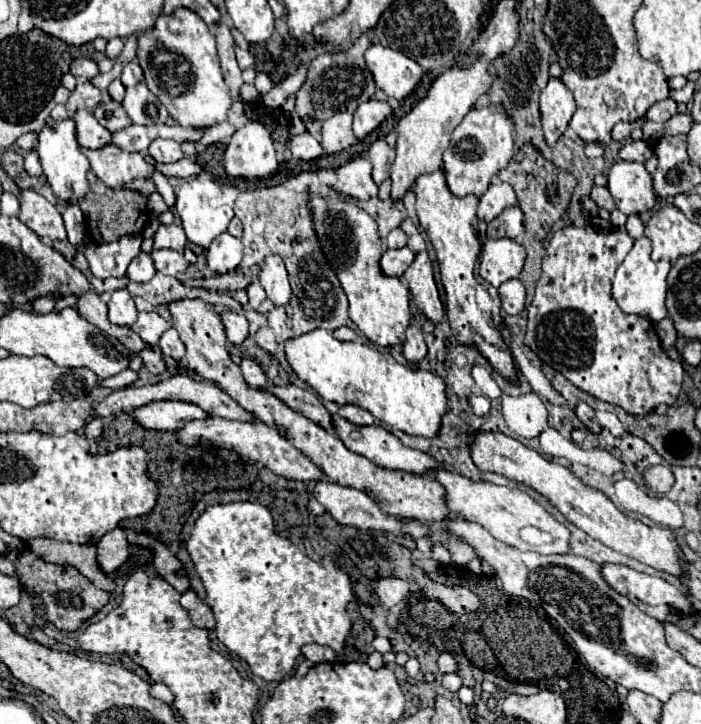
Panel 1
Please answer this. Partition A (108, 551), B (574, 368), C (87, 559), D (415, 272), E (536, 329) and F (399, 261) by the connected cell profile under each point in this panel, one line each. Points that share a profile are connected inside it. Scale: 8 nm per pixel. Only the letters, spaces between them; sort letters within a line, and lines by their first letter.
A
B E
C
D
F

